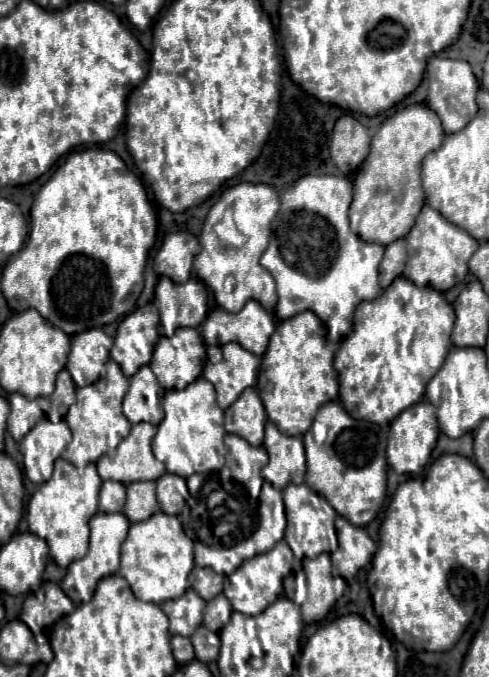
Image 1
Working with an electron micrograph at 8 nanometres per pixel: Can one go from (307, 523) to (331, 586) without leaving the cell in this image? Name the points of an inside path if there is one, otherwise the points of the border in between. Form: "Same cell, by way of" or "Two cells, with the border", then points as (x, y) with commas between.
Two cells, with the border (302, 561), (302, 559), (305, 558), (316, 558), (317, 556), (319, 556), (319, 554), (324, 553)

